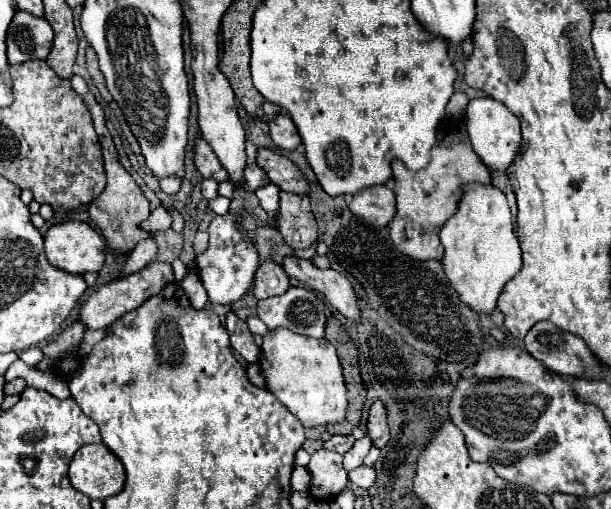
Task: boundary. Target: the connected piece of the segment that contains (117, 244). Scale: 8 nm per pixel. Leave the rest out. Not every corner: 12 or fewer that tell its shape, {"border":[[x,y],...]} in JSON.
{"border":[[81,76],[73,90],[87,104],[103,144],[107,186],[89,206],[113,256],[149,234],[139,222],[151,204],[121,166],[103,108]]}

